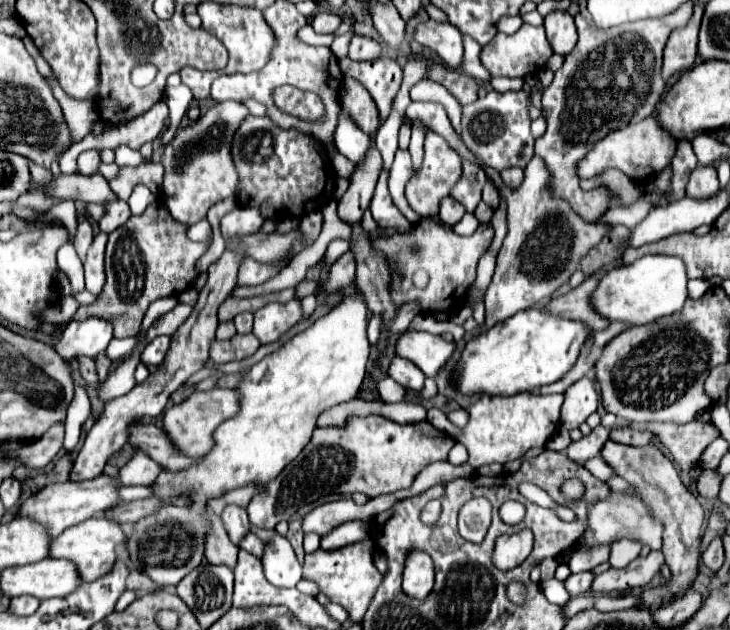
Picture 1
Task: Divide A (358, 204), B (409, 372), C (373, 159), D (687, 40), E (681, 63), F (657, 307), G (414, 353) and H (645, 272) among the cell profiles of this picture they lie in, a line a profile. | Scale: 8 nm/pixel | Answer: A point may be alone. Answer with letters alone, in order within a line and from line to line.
A C
B
D E
F H
G

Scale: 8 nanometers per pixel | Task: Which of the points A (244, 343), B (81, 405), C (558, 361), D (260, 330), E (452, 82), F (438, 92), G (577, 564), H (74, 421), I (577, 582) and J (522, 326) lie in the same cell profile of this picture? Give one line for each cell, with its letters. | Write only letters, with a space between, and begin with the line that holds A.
A
B H
C J
D
E
F
G
I

